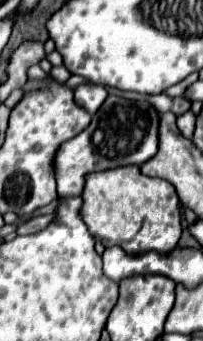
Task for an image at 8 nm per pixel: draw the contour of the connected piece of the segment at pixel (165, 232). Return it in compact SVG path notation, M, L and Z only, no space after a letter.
M115 167L85 177L83 189L83 221L93 237L99 237L105 245L119 245L125 253L159 251L171 253L181 239L181 213L179 197L165 179L145 177L139 167Z

